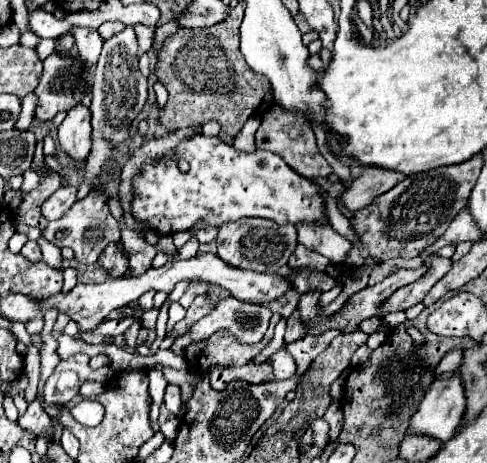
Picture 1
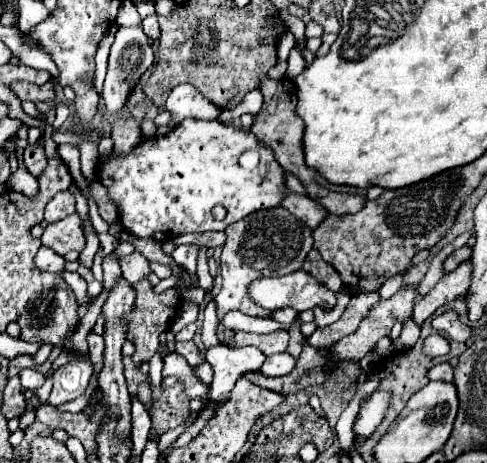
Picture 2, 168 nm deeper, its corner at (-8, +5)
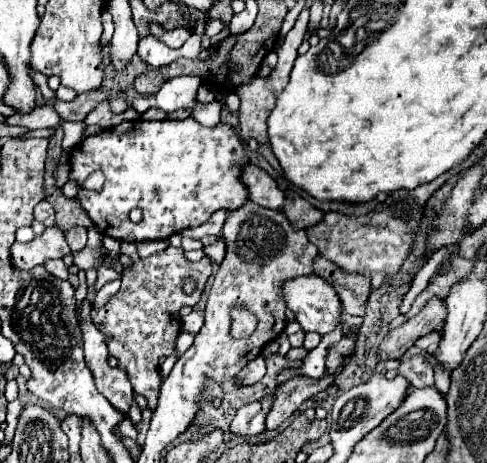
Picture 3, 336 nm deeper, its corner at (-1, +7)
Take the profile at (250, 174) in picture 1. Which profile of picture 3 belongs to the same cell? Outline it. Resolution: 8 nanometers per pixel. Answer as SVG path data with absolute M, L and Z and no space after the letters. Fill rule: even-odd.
M191 116L185 120L133 120L121 122L119 126L107 128L97 136L85 138L71 150L71 178L83 184L91 172L101 170L105 174L105 184L99 192L81 188L77 198L101 234L123 242L143 242L143 240L167 240L185 228L201 226L217 210L235 210L249 200L249 190L241 180L241 168L251 164L247 156L247 146L241 142L233 126L217 124L217 128L205 128L197 124ZM141 208L141 222L131 222L129 212Z

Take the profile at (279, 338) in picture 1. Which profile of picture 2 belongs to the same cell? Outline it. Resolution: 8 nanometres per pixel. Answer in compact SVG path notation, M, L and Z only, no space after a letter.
M214 346L206 352L206 362L214 370L214 382L210 388L210 398L218 400L224 392L230 392L242 372L258 370L264 364L266 356L252 346L246 348L228 348Z

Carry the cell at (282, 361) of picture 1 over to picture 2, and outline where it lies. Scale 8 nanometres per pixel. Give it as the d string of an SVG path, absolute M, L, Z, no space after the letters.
M280 352L280 354L272 354L266 358L266 362L262 364L260 372L266 376L284 376L288 372L292 372L296 360L288 354L288 352Z

